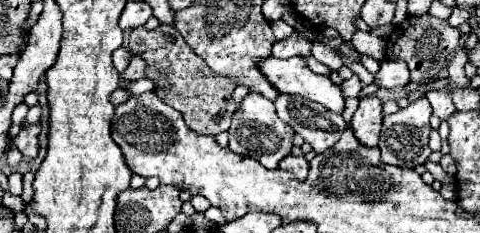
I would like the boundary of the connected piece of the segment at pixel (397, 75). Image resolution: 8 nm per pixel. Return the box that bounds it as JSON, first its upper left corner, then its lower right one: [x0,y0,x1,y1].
[375,60,409,88]

